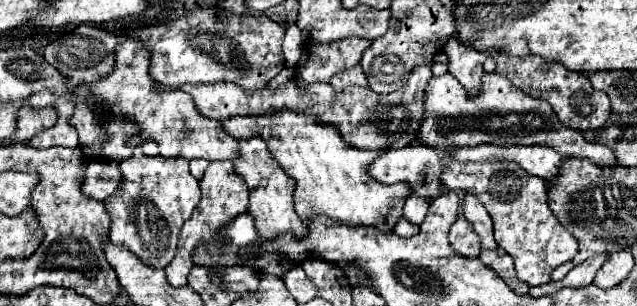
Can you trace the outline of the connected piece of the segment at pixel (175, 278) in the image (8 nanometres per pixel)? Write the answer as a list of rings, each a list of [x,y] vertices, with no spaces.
[[[229,160],[209,162],[209,168],[205,170],[205,176],[201,180],[201,194],[203,194],[201,202],[193,210],[187,224],[183,224],[183,228],[181,228],[177,254],[165,268],[167,282],[175,288],[187,284],[187,272],[193,268],[191,252],[195,252],[195,244],[199,244],[199,240],[203,240],[209,244],[211,252],[219,252],[223,248],[223,242],[215,236],[217,230],[223,228],[227,222],[231,222],[235,216],[243,214],[247,210],[247,202],[249,202],[249,188],[247,188],[247,184],[243,184],[243,180],[239,180],[239,176],[235,176]]]

